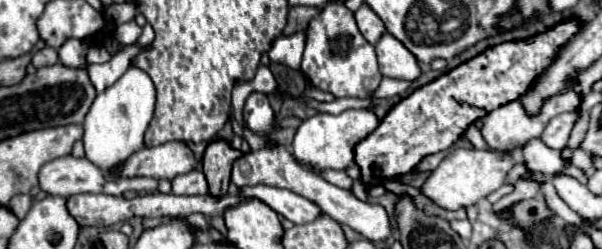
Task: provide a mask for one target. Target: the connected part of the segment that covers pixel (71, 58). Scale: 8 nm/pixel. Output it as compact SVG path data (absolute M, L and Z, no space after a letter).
M66 40L66 44L62 44L62 48L58 50L58 56L60 56L62 64L80 68L86 64L86 60L84 60L86 52L88 52L88 46L82 40Z

